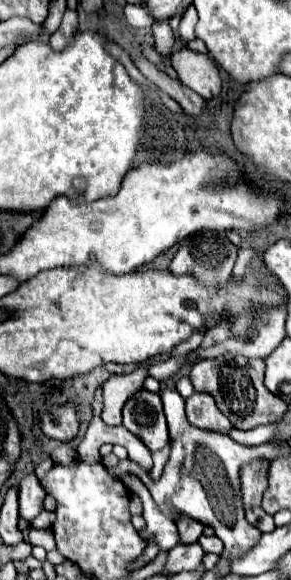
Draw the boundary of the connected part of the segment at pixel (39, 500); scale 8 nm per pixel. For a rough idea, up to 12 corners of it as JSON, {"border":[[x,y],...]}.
{"border":[[35,474],[19,484],[19,516],[27,522],[43,510],[45,490]]}

